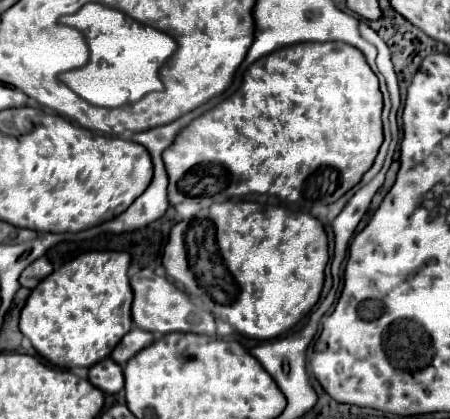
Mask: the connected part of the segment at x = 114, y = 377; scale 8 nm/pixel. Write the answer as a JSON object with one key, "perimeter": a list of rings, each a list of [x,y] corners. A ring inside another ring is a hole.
{"perimeter":[[[105,358],[103,362],[89,368],[89,382],[105,394],[117,394],[125,386],[123,368],[111,358]]]}

